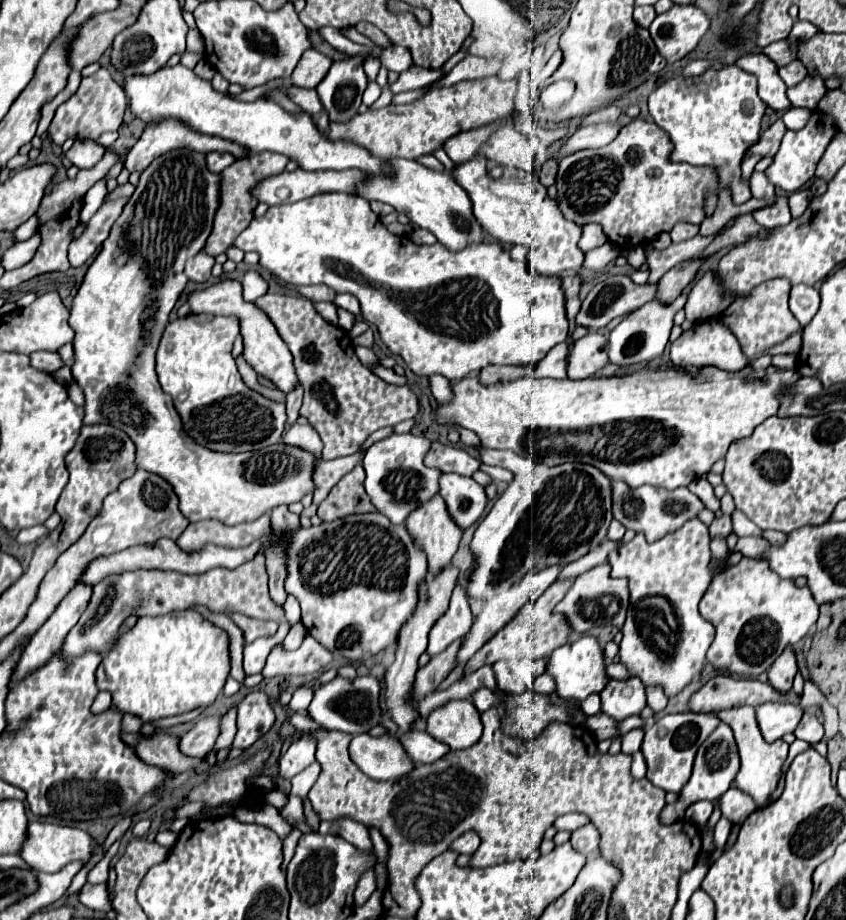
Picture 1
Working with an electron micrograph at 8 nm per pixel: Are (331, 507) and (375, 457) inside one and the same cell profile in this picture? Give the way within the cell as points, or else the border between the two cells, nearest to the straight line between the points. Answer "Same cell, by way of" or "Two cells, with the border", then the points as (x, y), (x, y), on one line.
Two cells, with the border (362, 462), (366, 473), (364, 488), (367, 492), (367, 495), (369, 495), (370, 500), (373, 502), (373, 505), (378, 509), (378, 512)

